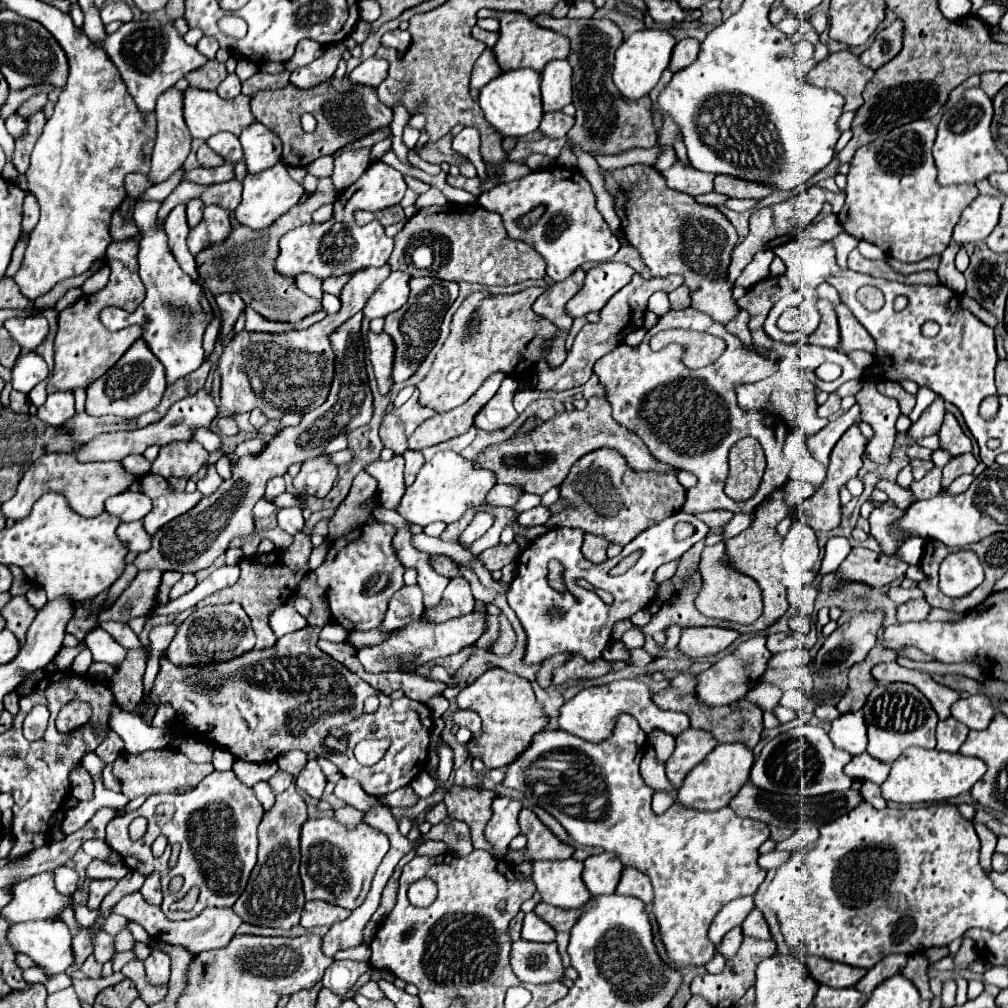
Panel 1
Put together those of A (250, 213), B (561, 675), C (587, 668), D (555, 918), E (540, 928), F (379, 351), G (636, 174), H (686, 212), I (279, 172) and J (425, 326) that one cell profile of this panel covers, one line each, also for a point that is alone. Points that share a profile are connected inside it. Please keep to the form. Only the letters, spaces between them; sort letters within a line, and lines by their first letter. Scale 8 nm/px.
A I
B C
D
E
F
G H
J

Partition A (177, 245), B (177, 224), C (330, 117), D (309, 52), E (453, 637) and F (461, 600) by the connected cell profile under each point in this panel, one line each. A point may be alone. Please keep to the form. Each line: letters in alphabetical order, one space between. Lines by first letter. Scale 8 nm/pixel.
A B
C
D
E
F

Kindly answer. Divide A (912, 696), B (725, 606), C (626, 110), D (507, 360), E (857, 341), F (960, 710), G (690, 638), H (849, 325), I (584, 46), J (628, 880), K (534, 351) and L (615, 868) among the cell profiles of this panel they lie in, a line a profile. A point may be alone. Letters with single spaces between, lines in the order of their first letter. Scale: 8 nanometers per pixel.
A
B
C I
D K
E H
F
G
J
L

